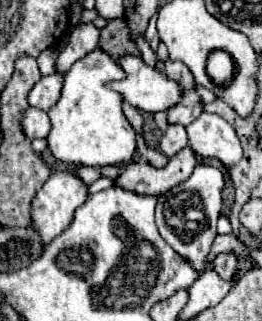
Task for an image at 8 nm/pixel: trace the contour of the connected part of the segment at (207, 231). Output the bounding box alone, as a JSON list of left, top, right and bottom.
[156,165,224,269]

